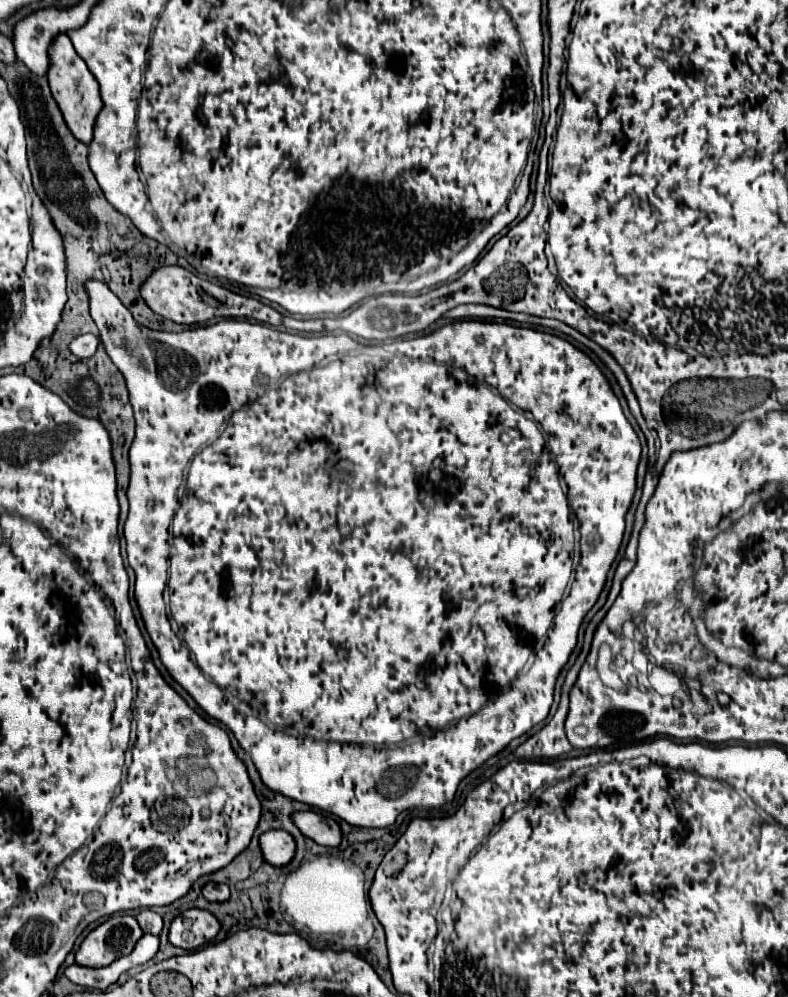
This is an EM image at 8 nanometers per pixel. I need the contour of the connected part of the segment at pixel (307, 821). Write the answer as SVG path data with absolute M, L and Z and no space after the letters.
M295 811L291 819L295 821L295 825L299 827L299 831L305 837L313 839L319 845L337 847L341 843L341 829L339 829L337 821L327 813Z

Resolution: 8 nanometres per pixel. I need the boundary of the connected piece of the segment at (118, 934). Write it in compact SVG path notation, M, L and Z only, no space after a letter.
M115 915L95 927L75 953L75 963L83 967L107 967L119 957L133 951L143 935L139 923L131 915Z

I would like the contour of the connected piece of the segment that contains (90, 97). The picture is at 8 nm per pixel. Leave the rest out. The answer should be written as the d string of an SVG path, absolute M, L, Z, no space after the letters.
M59 33L59 37L55 37L55 41L49 47L49 87L51 93L65 117L67 127L71 129L71 133L83 141L85 145L91 143L93 139L93 125L95 125L95 117L101 111L101 97L99 97L99 85L95 81L95 77L91 75L91 71L87 69L85 61L75 53L71 41L67 35Z

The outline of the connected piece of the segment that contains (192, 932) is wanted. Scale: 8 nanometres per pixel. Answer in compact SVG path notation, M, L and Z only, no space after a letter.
M187 909L171 921L169 941L181 949L197 949L209 943L219 933L219 929L219 921L209 911Z

